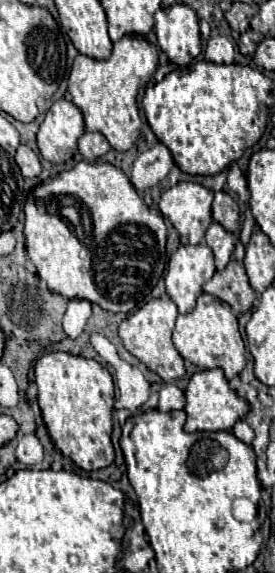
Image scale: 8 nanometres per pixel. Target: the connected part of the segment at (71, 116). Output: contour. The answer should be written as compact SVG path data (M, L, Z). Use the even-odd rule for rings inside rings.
M67 99L55 101L37 133L37 145L43 159L51 163L69 161L77 153L77 139L83 133L85 125L79 107Z

